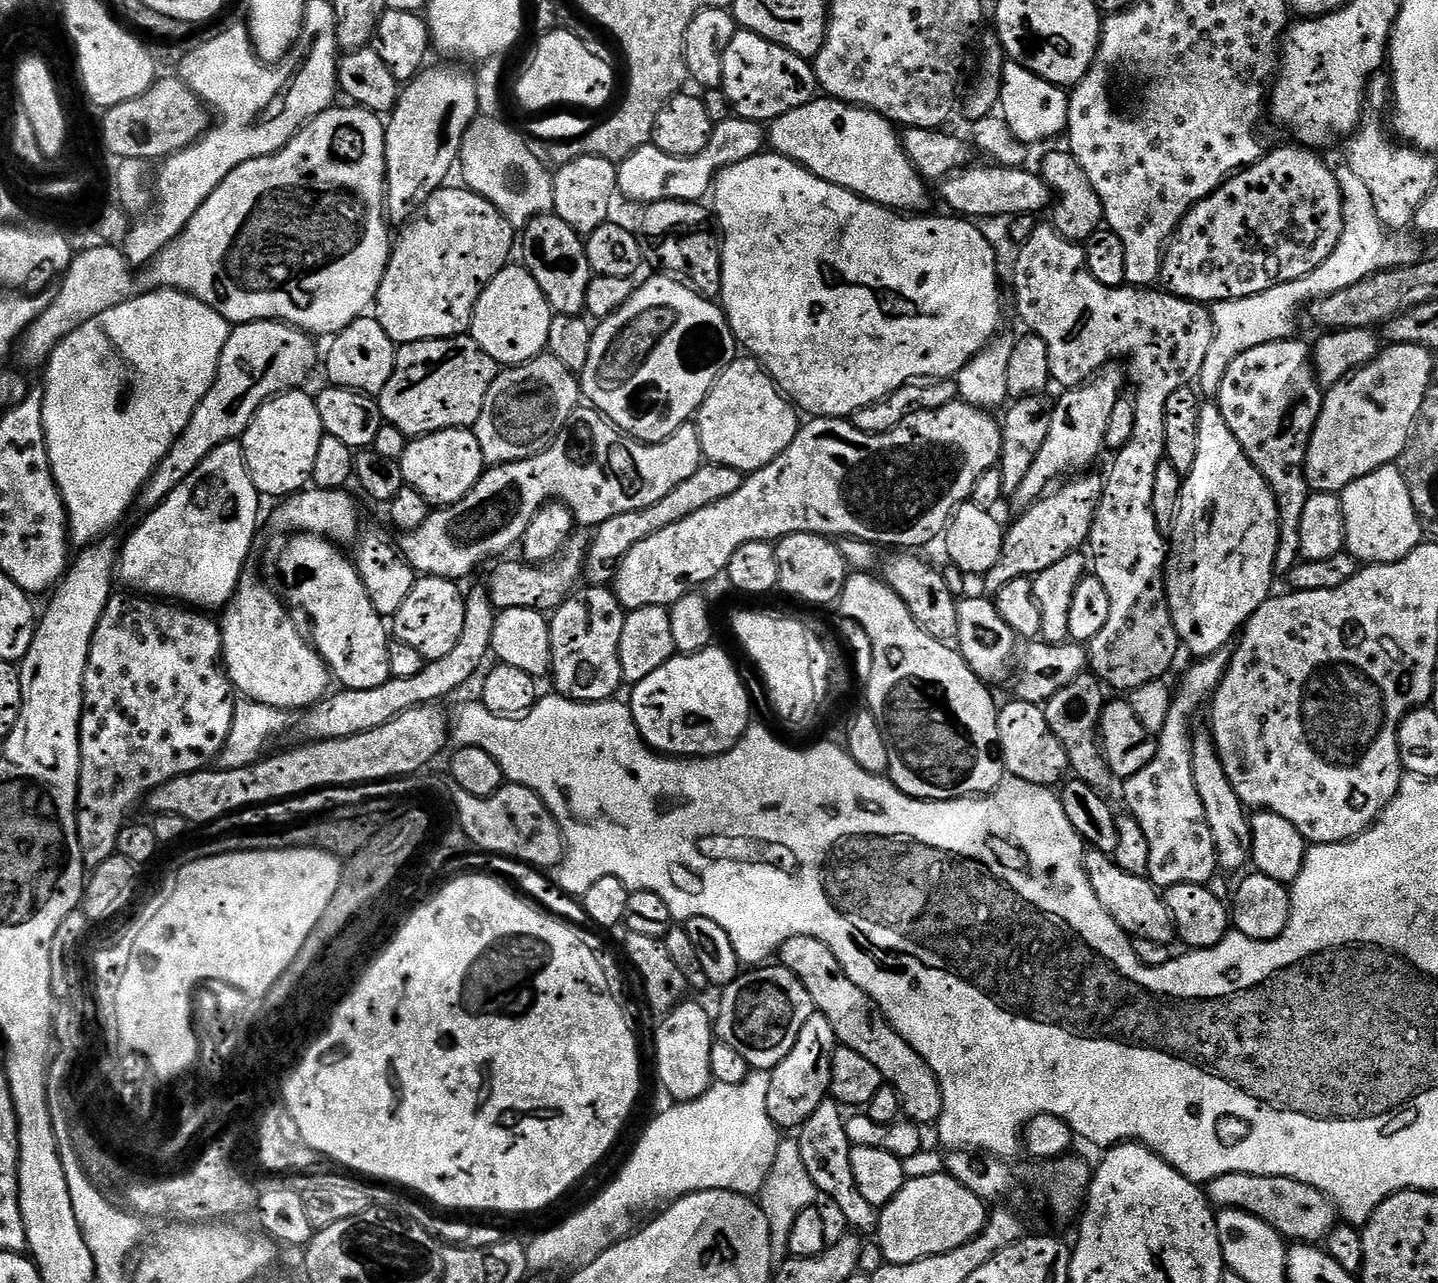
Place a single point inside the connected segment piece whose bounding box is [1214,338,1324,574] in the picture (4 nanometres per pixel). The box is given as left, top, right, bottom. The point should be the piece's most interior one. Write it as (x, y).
(1270, 398)

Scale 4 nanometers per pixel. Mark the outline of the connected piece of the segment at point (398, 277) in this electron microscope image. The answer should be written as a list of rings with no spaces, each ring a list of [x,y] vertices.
[[[445,186],[439,188],[435,194],[430,197],[422,209],[422,214],[417,215],[403,229],[404,232],[400,236],[400,241],[395,241],[392,249],[392,254],[388,258],[388,265],[384,271],[382,282],[378,286],[378,294],[374,301],[374,318],[382,326],[382,330],[386,330],[386,334],[392,339],[396,345],[409,344],[410,342],[418,342],[419,340],[437,340],[438,338],[446,338],[447,336],[463,336],[472,327],[472,315],[476,309],[478,298],[484,292],[487,284],[495,278],[503,268],[509,267],[511,256],[514,256],[514,229],[507,218],[487,201],[486,198],[474,193],[471,189],[465,186],[457,186],[458,188],[451,188]]]

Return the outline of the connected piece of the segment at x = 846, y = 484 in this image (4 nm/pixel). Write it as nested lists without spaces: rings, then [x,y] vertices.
[[[957,398],[950,401],[949,404],[942,405],[941,408],[931,408],[910,414],[906,418],[902,418],[902,422],[888,432],[863,432],[855,428],[847,419],[835,416],[809,419],[801,427],[794,442],[790,442],[790,446],[786,446],[786,450],[782,450],[782,454],[778,454],[778,458],[774,458],[774,462],[762,466],[757,472],[747,473],[742,486],[738,486],[738,490],[734,490],[734,494],[722,498],[722,502],[710,502],[710,506],[702,506],[702,510],[694,510],[694,514],[690,514],[690,518],[682,518],[682,522],[674,522],[674,526],[666,526],[666,530],[658,530],[658,534],[650,534],[650,538],[642,538],[642,542],[638,542],[638,546],[634,546],[634,550],[630,550],[630,554],[626,554],[626,558],[622,558],[616,565],[614,569],[616,581],[611,581],[610,587],[625,610],[645,608],[646,606],[658,606],[659,608],[671,606],[677,604],[687,592],[697,591],[701,587],[699,584],[708,584],[715,576],[723,577],[727,573],[730,558],[734,558],[736,551],[746,542],[762,542],[763,540],[777,542],[784,536],[803,532],[829,538],[865,540],[877,546],[889,544],[892,547],[889,549],[892,550],[920,550],[916,548],[930,543],[931,540],[939,541],[943,537],[953,512],[971,497],[974,482],[978,482],[978,478],[982,478],[982,474],[986,474],[986,470],[999,465],[1002,434],[997,417],[995,420],[992,416],[995,415],[989,414],[985,409],[977,408],[975,404],[965,404],[963,400]]]

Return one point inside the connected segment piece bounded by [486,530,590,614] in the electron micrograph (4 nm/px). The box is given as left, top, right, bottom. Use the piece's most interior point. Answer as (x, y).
(515, 584)

